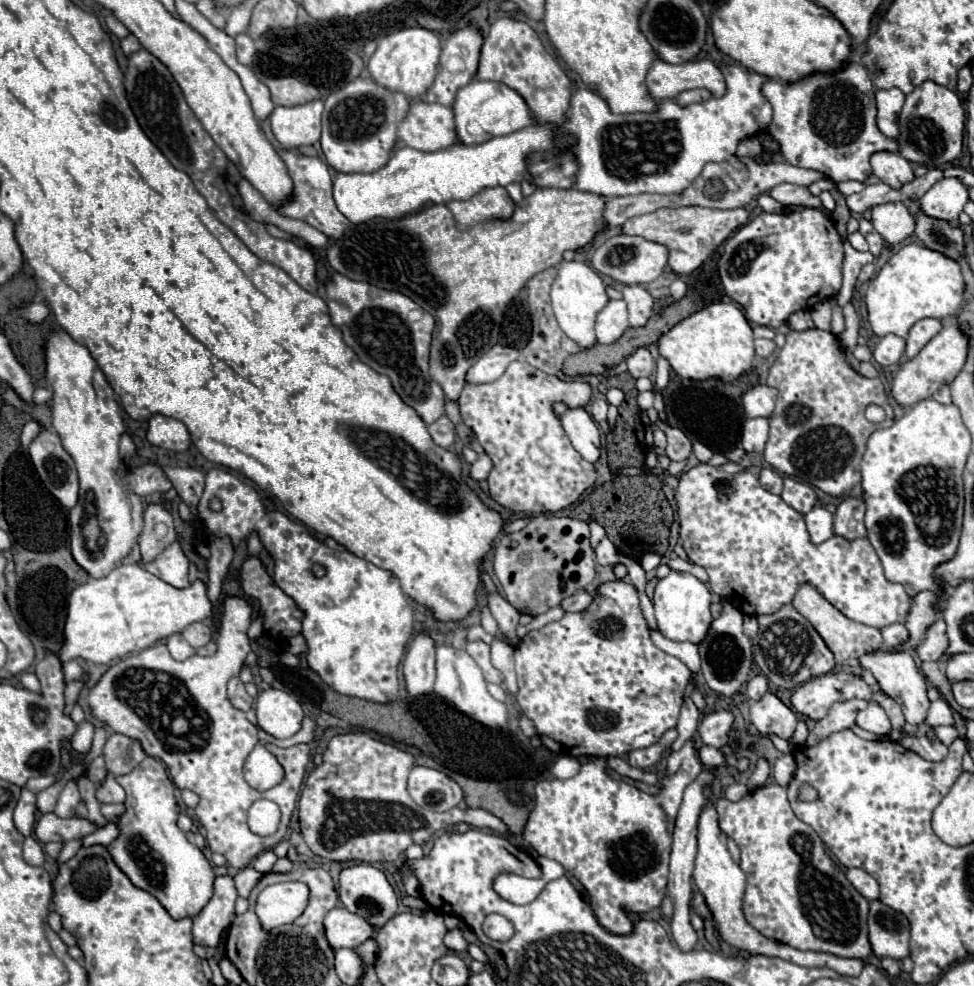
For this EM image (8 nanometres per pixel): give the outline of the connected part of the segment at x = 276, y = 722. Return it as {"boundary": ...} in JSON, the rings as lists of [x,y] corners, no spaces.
{"boundary":[[[268,688],[256,696],[258,726],[274,738],[290,738],[302,728],[304,712],[298,697],[288,690]]]}

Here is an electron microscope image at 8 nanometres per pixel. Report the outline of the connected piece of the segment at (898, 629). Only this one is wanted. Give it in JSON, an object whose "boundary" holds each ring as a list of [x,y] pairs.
{"boundary":[[[890,624],[890,626],[882,628],[880,632],[882,632],[882,638],[884,638],[884,648],[890,648],[890,650],[902,646],[910,638],[904,624]]]}

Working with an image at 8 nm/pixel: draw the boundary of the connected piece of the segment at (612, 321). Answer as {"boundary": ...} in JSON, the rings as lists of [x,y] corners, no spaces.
{"boundary":[[[610,300],[596,316],[596,338],[600,344],[612,344],[630,328],[624,300]]]}

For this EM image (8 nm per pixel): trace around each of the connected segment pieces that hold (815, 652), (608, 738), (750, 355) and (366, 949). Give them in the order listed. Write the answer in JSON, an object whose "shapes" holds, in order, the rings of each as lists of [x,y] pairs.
{"shapes":[[[[792,604],[782,606],[778,612],[770,616],[758,616],[758,624],[760,630],[752,640],[752,654],[754,662],[772,686],[794,690],[810,678],[830,674],[834,670],[836,662],[832,650],[826,646],[826,642],[814,630],[814,626],[800,612],[794,610]]],[[[614,580],[600,584],[596,592],[592,606],[584,614],[564,614],[562,620],[528,632],[514,650],[518,674],[516,704],[534,722],[536,736],[546,748],[574,758],[622,756],[658,742],[666,730],[676,728],[680,706],[692,678],[684,662],[652,644],[632,584]]],[[[714,302],[692,316],[680,320],[674,328],[658,338],[660,356],[664,356],[672,370],[690,380],[722,378],[734,380],[740,374],[748,372],[754,360],[754,338],[752,328],[734,302]]],[[[368,938],[366,942],[362,942],[358,948],[356,948],[356,954],[362,958],[364,964],[372,964],[376,960],[376,954],[378,954],[378,946],[374,942],[374,938]]]]}

